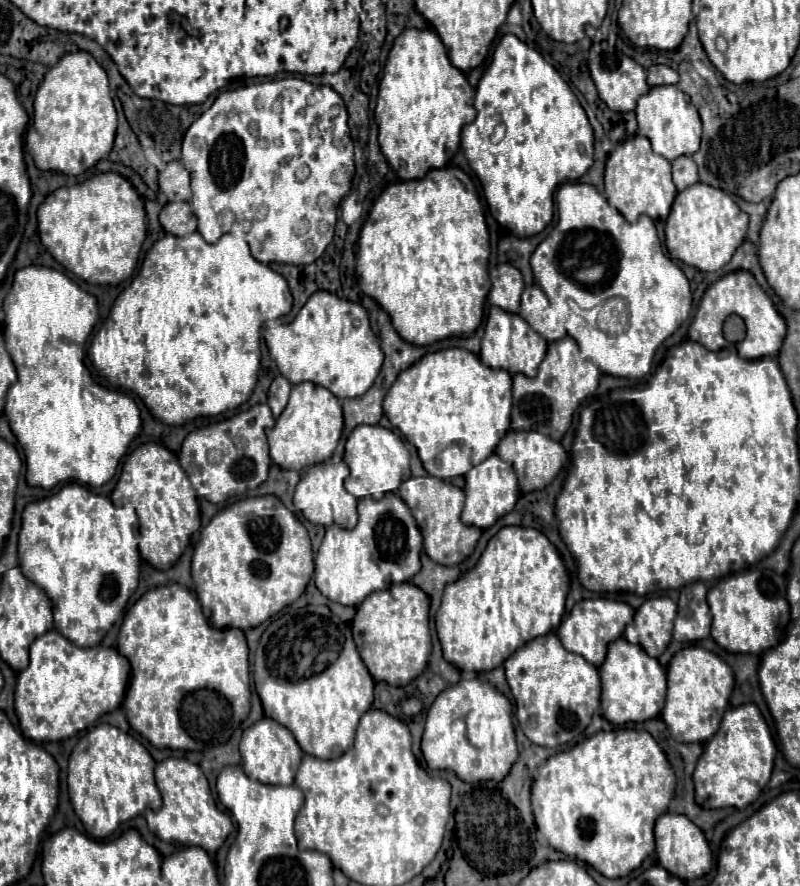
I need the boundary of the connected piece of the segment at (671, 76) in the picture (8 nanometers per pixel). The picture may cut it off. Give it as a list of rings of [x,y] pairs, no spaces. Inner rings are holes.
[[[652,65],[648,67],[648,79],[650,87],[656,85],[676,85],[678,83],[678,71],[670,69],[668,65]]]

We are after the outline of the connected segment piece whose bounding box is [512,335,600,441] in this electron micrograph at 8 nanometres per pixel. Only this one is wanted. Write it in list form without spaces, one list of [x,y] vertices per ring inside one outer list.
[[[562,337],[548,345],[548,353],[540,363],[538,375],[534,379],[516,373],[514,377],[514,397],[512,397],[512,429],[538,431],[554,441],[560,441],[572,423],[572,415],[578,409],[580,401],[596,391],[600,369],[580,357],[578,345],[572,337]]]

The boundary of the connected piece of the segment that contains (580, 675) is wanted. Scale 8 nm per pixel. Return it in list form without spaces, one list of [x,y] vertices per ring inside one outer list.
[[[556,633],[528,641],[504,661],[504,669],[516,699],[516,719],[524,735],[536,745],[556,747],[580,737],[600,705],[598,669],[582,655],[566,651]]]

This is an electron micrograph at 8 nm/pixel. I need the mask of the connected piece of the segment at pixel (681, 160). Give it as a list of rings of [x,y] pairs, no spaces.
[[[682,155],[678,159],[672,161],[672,177],[674,177],[674,185],[678,191],[694,185],[698,181],[698,169],[696,163],[692,161],[692,157]]]

